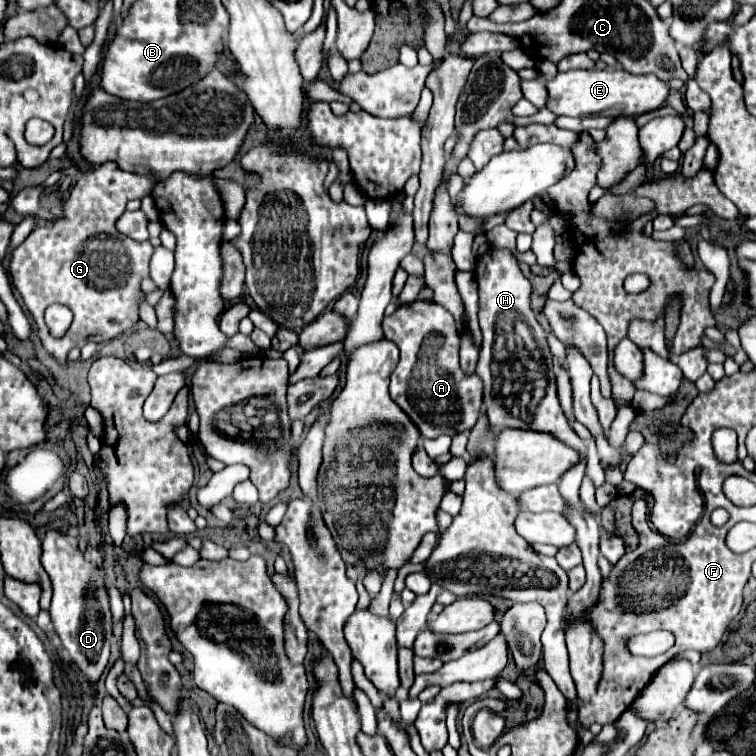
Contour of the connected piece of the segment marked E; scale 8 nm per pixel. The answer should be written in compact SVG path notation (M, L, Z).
M575 69L575 71L567 71L567 73L557 73L555 79L547 81L547 89L549 89L549 103L547 107L557 113L557 115L569 115L569 117L597 117L597 115L605 115L605 117L639 117L643 113L655 111L659 109L665 101L667 95L677 89L683 89L683 81L679 79L671 79L671 81L661 81L655 75L633 75L627 73L625 69Z

